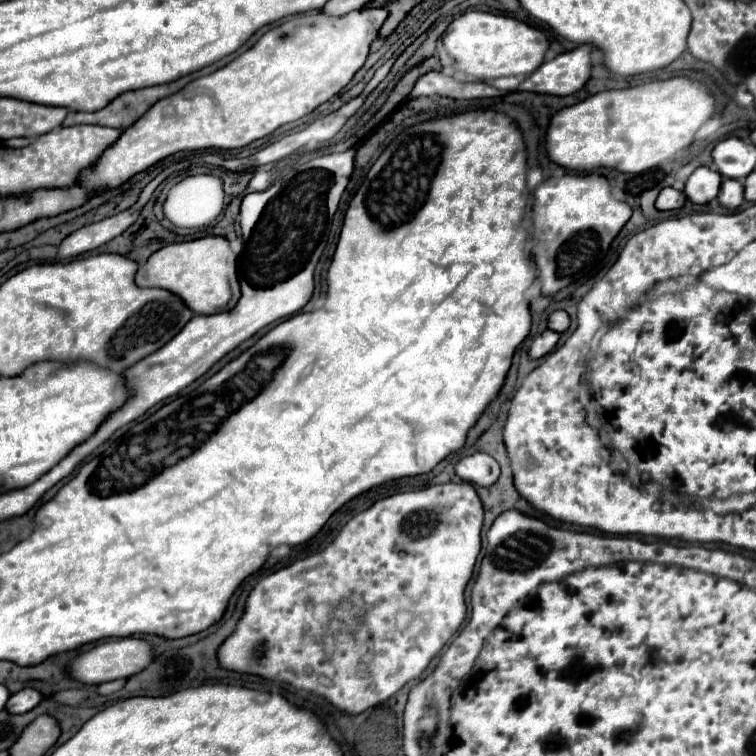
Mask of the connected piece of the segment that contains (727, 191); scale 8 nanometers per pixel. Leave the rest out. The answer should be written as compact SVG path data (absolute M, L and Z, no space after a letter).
M724 179L720 193L718 193L718 201L728 207L728 209L738 209L744 201L744 187L738 179Z

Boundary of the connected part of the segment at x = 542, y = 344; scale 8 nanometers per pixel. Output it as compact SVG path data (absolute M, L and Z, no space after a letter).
M544 331L542 335L538 335L538 337L532 341L532 345L530 345L530 349L528 349L528 355L530 355L532 359L540 359L540 357L548 355L548 353L556 347L558 339L560 339L558 333L554 333L554 331Z

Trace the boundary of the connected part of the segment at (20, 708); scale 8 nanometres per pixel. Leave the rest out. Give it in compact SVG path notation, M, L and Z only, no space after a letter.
M22 689L14 695L10 695L4 709L12 715L20 715L20 713L26 713L26 711L34 709L40 701L42 701L42 695L36 689Z

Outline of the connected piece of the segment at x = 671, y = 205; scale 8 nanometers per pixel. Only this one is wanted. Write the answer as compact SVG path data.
M666 187L658 199L656 199L656 207L660 211L670 211L670 209L680 209L686 203L686 195L682 191L676 191L672 187Z

